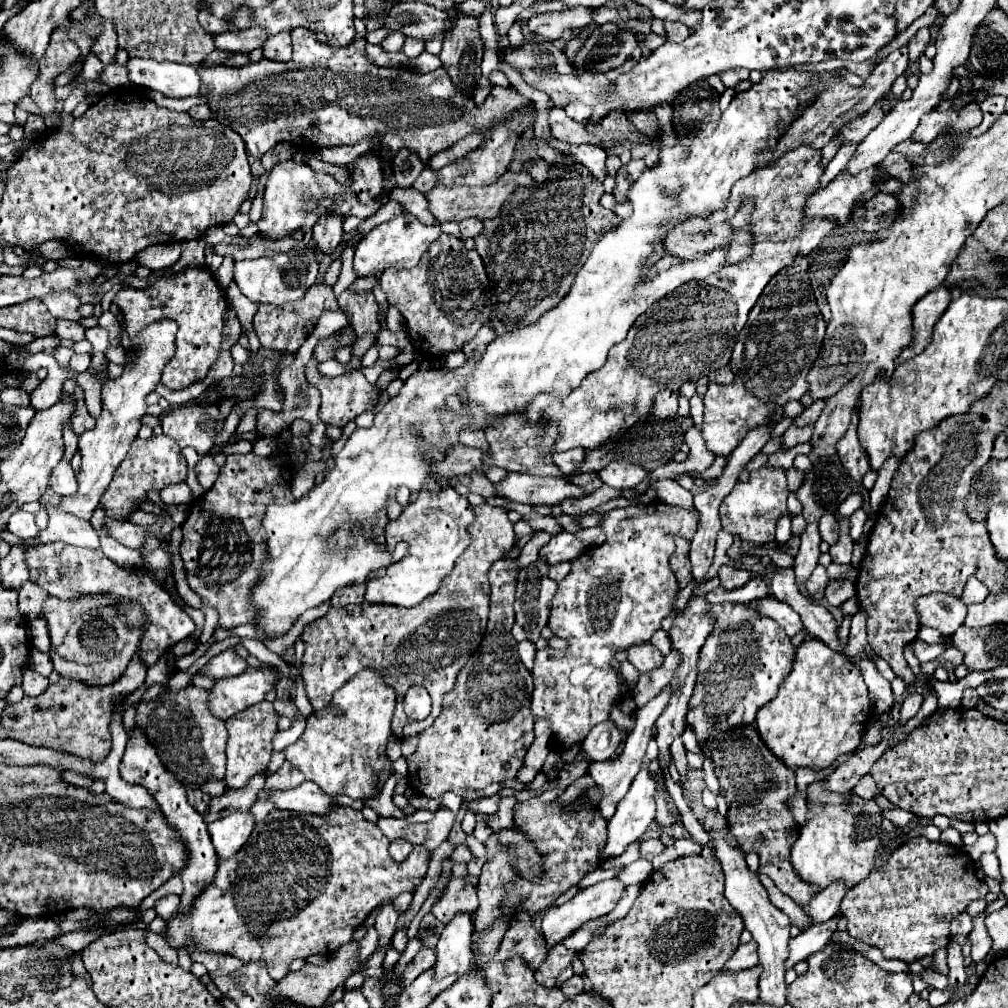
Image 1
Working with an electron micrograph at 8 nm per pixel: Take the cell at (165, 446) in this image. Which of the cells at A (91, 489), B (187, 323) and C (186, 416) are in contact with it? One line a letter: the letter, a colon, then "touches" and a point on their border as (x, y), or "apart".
A: touches (115, 471)
B: apart
C: touches (172, 439)

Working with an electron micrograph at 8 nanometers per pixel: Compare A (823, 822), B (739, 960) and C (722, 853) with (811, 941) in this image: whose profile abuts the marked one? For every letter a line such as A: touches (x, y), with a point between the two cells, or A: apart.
A: apart
B: apart
C: touches (788, 954)

